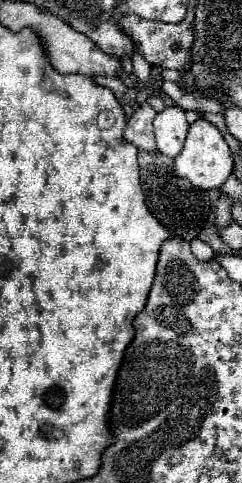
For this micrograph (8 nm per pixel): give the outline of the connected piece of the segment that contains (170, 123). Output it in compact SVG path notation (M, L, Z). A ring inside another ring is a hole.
M170 105L164 111L160 111L154 117L154 133L156 133L158 151L168 157L176 157L188 133L186 111L178 105Z

